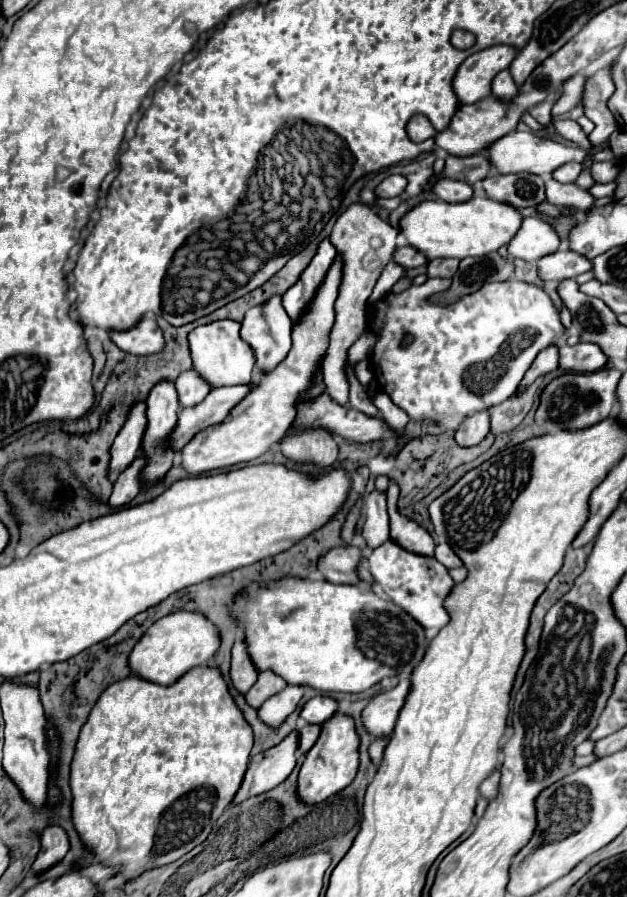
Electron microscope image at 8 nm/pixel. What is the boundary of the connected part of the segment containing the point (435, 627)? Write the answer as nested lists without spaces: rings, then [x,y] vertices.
[[[387,540],[369,556],[369,570],[375,582],[383,588],[383,592],[423,626],[428,640],[433,639],[443,626],[447,626],[447,620],[451,620],[447,608],[443,606],[443,600],[447,598],[455,582],[449,576],[449,570],[443,564],[439,564],[433,556],[413,554],[395,544],[393,540]]]

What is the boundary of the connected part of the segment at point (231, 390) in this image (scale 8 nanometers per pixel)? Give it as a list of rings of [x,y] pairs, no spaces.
[[[253,382],[243,386],[223,386],[215,388],[207,394],[207,398],[193,408],[185,408],[179,412],[177,428],[171,436],[171,446],[175,450],[181,450],[197,432],[205,430],[207,426],[219,424],[225,420],[225,416],[235,408],[251,390]]]

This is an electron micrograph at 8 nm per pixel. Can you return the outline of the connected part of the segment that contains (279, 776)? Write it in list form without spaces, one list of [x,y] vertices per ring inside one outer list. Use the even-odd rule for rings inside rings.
[[[297,730],[291,732],[285,740],[281,740],[277,746],[253,756],[245,772],[243,784],[231,804],[241,804],[251,796],[259,796],[281,784],[295,768],[295,750]]]

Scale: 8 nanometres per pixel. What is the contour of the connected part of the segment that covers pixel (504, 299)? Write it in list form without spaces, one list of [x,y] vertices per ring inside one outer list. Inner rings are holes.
[[[429,278],[421,286],[411,286],[401,294],[389,294],[385,300],[373,304],[371,328],[379,330],[379,340],[371,354],[375,368],[375,380],[383,392],[389,394],[395,406],[407,412],[413,420],[441,422],[451,414],[471,416],[485,408],[497,406],[511,398],[517,390],[523,374],[535,360],[535,356],[547,346],[563,346],[569,338],[569,330],[561,324],[559,310],[549,294],[533,284],[525,282],[491,282],[449,306],[437,306],[427,302],[435,292],[443,292],[451,286],[451,280]],[[405,332],[415,336],[409,348],[401,348]]]

